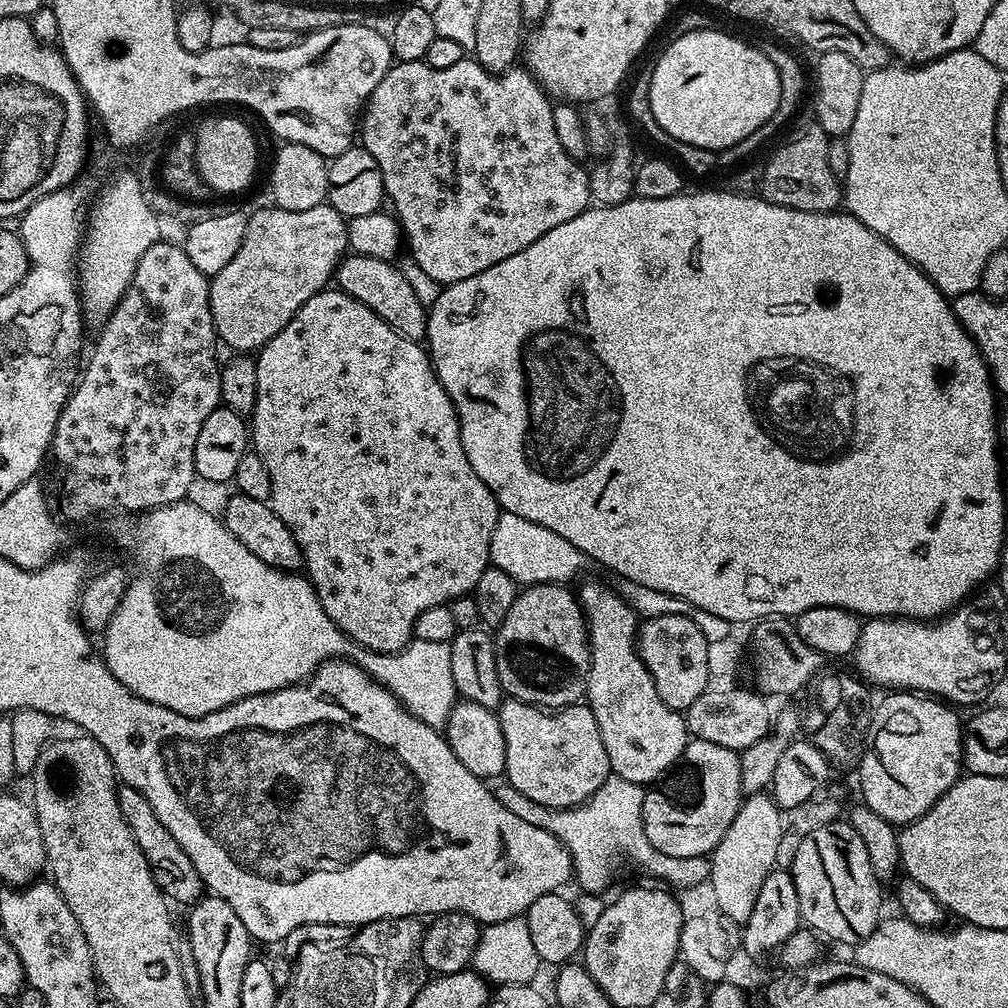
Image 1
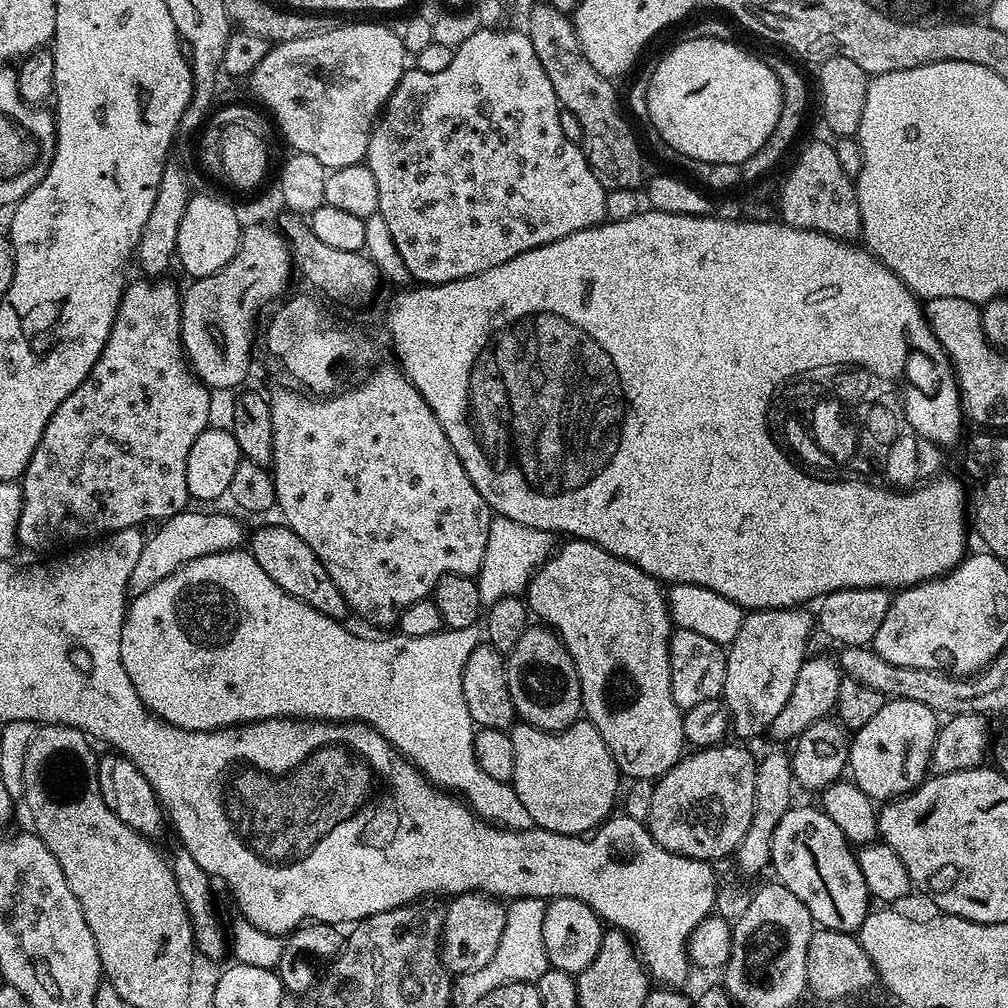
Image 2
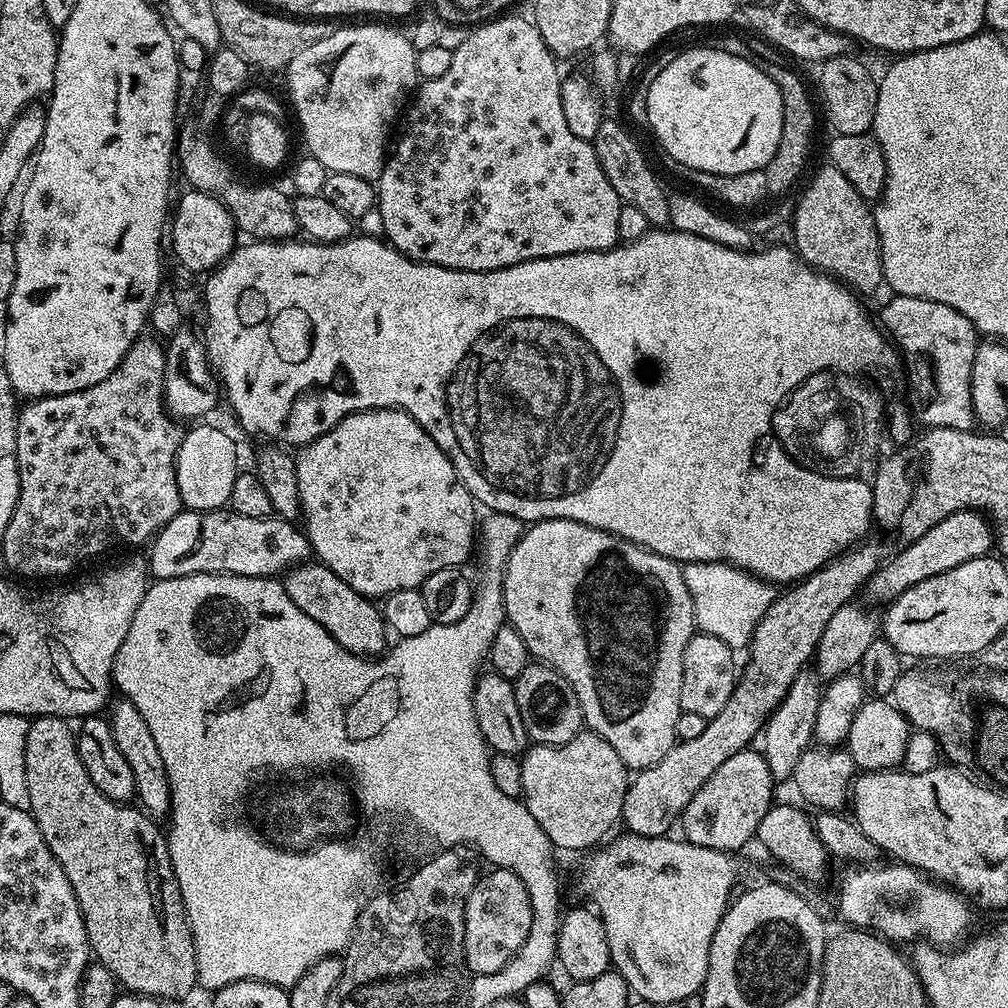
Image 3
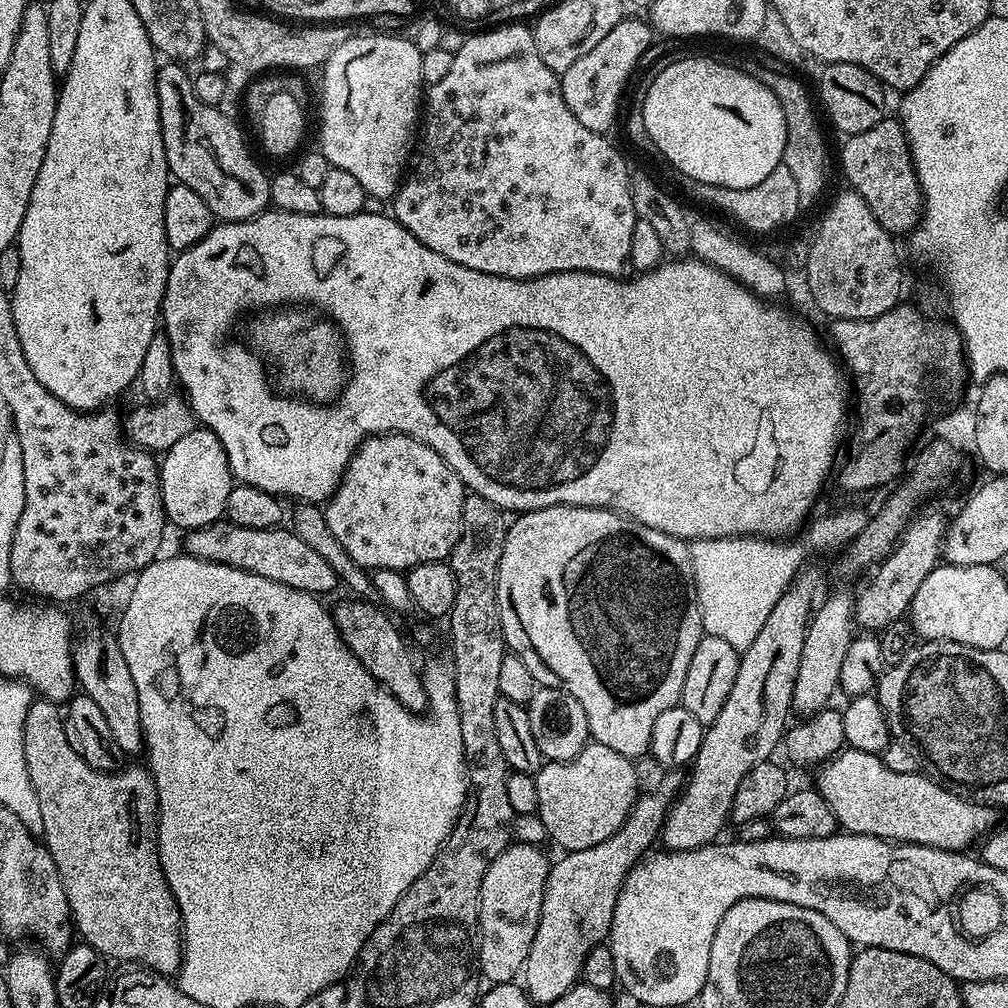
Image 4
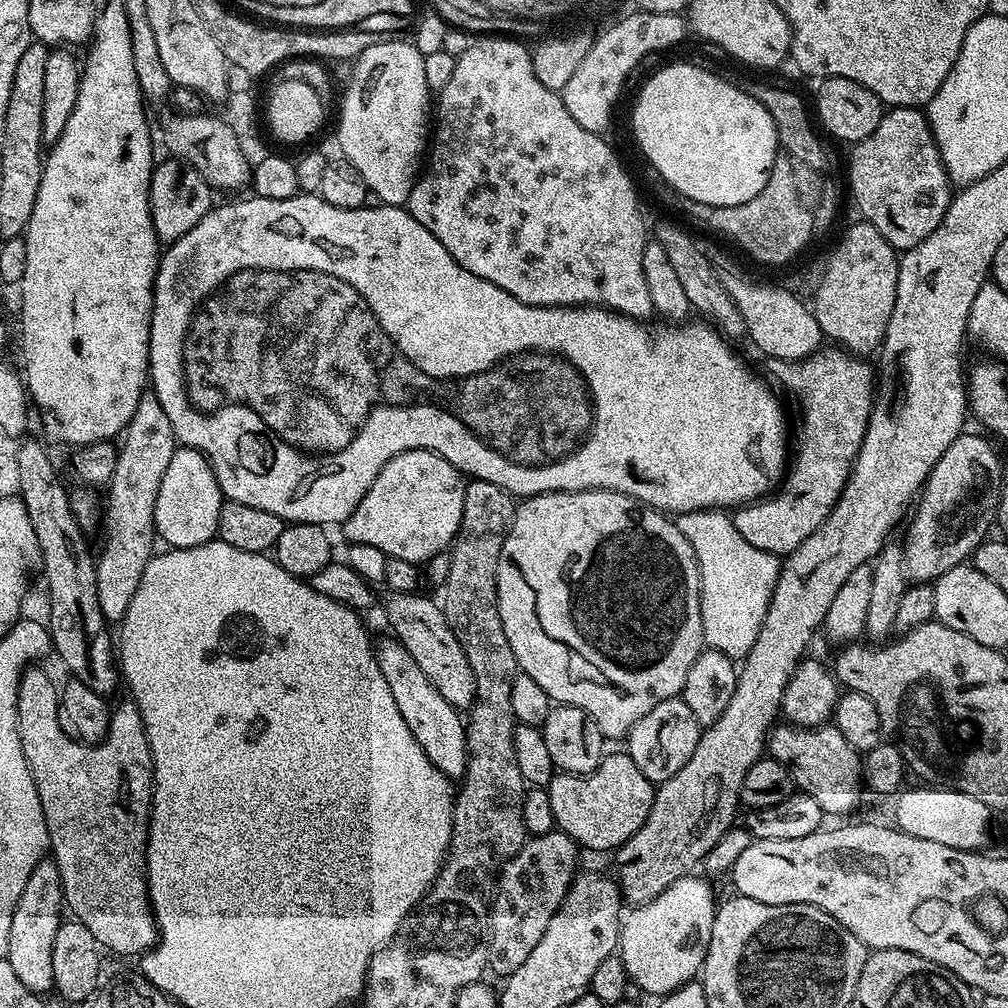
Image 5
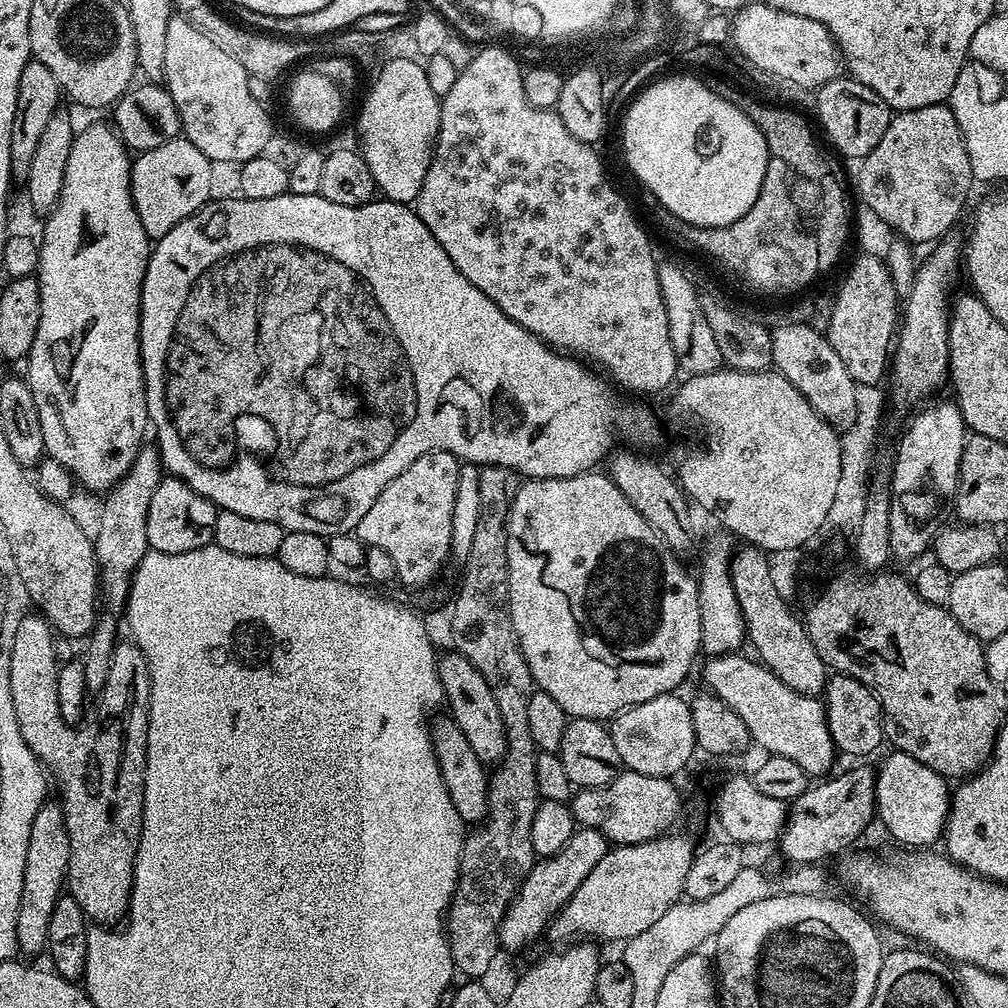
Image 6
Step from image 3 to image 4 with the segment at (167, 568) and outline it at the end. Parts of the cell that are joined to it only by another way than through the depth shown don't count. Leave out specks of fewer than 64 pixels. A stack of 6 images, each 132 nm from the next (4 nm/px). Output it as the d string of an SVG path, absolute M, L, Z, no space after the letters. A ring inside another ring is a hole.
M221 518L215 524L191 529L184 540L183 551L199 560L218 562L270 578L270 582L282 582L294 586L294 590L308 592L317 598L324 598L327 592L338 588L334 570L326 561L298 538L287 527L254 530L233 524L227 518Z

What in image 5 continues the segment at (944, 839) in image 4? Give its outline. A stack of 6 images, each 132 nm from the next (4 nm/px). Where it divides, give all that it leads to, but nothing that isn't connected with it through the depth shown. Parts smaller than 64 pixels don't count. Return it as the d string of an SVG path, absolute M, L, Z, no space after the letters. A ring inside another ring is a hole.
M780 722L768 733L766 752L771 759L782 762L794 778L797 789L806 793L829 817L844 816L860 804L862 790L862 756L842 738L835 723L818 728L800 728L796 724Z

